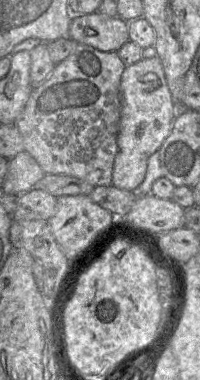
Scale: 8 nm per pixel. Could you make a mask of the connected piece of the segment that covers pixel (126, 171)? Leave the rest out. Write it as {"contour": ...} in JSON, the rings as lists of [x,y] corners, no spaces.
{"contour":[[[159,57],[142,59],[125,68],[120,82],[120,123],[112,186],[135,192],[143,183],[149,157],[160,150],[170,135],[178,106],[173,102]]]}

